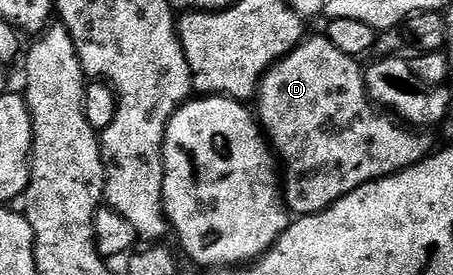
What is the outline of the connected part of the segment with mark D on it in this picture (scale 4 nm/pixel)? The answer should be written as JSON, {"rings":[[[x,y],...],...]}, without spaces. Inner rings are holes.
{"rings":[[[325,36],[319,38],[304,37],[297,48],[293,48],[293,52],[289,52],[281,60],[277,60],[264,74],[263,79],[259,81],[257,91],[257,103],[259,102],[259,110],[257,109],[257,121],[274,153],[277,155],[278,161],[281,163],[281,197],[290,213],[295,216],[304,214],[316,214],[325,208],[329,208],[337,200],[341,200],[345,196],[349,196],[349,192],[353,192],[357,188],[361,188],[370,182],[376,182],[379,178],[388,178],[390,174],[399,174],[405,168],[415,166],[423,161],[424,158],[430,158],[436,149],[434,133],[424,132],[422,129],[408,129],[400,119],[392,116],[386,109],[380,108],[371,100],[371,93],[367,91],[367,75],[364,67],[361,65],[360,59],[353,56],[345,56],[345,52],[341,52],[334,46]]]}

